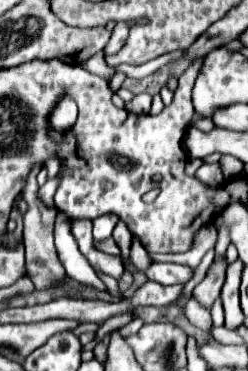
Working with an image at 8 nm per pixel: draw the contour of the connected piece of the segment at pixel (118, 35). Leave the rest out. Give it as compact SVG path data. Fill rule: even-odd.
M118 22L118 24L114 26L114 30L112 30L112 38L110 38L108 46L104 48L104 54L116 54L116 52L124 46L124 42L126 42L126 38L128 38L128 30L130 30L134 24L140 24L140 22Z

